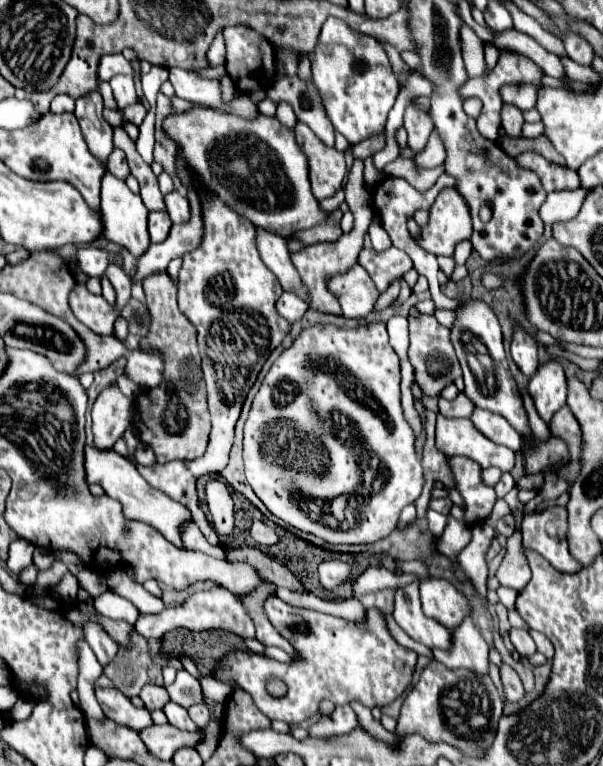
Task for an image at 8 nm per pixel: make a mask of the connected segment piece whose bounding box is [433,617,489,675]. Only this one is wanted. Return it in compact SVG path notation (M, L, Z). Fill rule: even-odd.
M469 617L453 631L451 649L437 649L433 653L435 659L449 669L467 669L477 675L489 675L489 645Z

